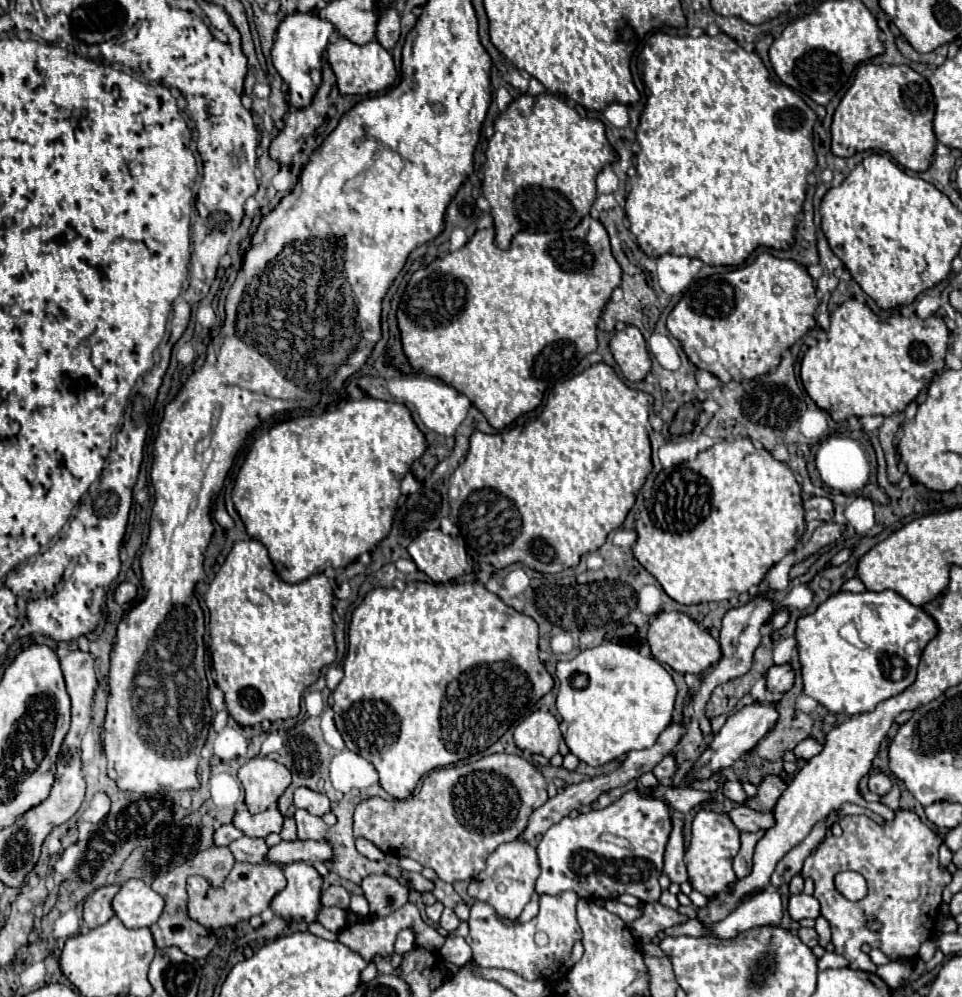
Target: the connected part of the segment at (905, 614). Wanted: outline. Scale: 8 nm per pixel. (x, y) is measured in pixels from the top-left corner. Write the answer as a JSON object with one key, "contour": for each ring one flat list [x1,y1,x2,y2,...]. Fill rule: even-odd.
{"contour":[[838,591,834,597,828,597,814,613,800,617,796,623,798,661,802,665,804,693,832,713,870,713,880,701,902,693,914,683,920,653,936,633,938,627,934,619,894,591],[850,621,856,623,860,639,866,645,864,649,850,645,838,635,844,623],[912,641,918,645,918,653,908,655,906,645]]}

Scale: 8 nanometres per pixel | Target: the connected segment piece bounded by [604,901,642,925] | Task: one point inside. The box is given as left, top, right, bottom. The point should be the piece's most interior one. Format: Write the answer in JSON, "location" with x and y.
{"location":[627,914]}

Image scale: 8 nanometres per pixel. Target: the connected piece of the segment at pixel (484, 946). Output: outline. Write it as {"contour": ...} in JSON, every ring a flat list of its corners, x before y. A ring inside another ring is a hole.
{"contour":[[566,891,560,895,538,895,538,915,530,919,524,925,504,925,498,919,498,913,492,905,484,901,476,901,470,907,470,933,466,937,466,943,472,947,474,963,480,967,498,967,498,969,510,969,524,979,548,979,552,973,556,973,562,963,570,957,572,947,576,941,582,939,582,929,576,921,576,903,578,895,574,891],[536,931,544,931,548,935,548,945,538,947,534,943]]}

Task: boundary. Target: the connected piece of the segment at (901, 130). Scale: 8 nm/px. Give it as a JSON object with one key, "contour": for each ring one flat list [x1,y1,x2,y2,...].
{"contour":[[864,63,856,71,852,87,842,97,832,119,832,153,852,157,858,151,876,149,892,155,902,167,922,173,930,167,936,149,932,129,936,113,930,83,908,65]]}

